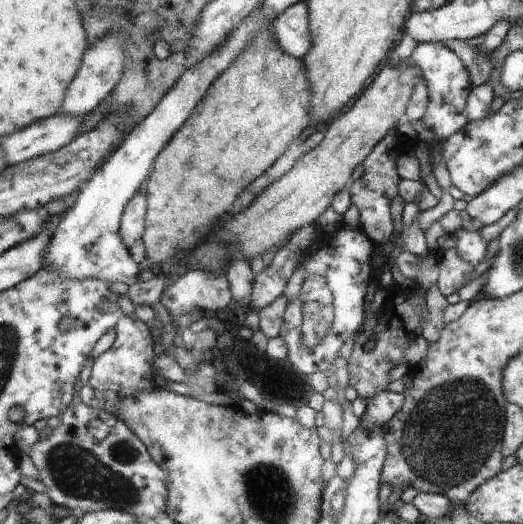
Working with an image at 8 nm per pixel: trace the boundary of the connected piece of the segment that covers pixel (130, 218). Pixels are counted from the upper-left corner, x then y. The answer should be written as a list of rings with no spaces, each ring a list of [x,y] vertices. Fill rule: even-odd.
[[[136,195],[129,202],[121,218],[120,237],[123,245],[130,249],[138,240],[142,240],[145,233],[145,214],[147,202],[144,196]]]

